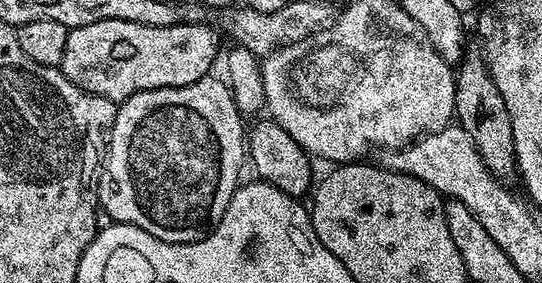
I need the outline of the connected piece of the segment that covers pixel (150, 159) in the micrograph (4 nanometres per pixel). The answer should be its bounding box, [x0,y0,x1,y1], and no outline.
[99,75,245,244]

